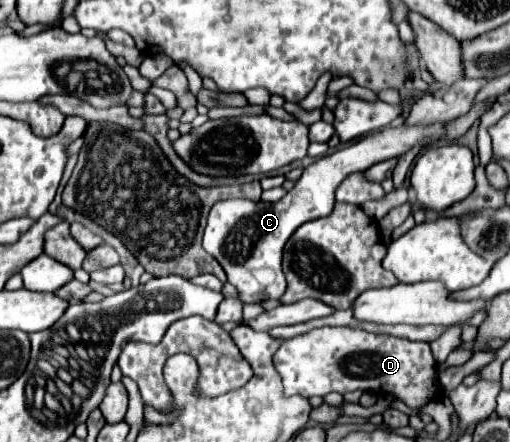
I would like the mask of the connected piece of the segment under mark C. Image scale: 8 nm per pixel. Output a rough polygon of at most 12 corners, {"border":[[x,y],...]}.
{"border":[[447,122],[373,132],[303,170],[279,202],[223,200],[203,248],[241,302],[281,298],[283,246],[331,214],[353,172],[439,140]]}

